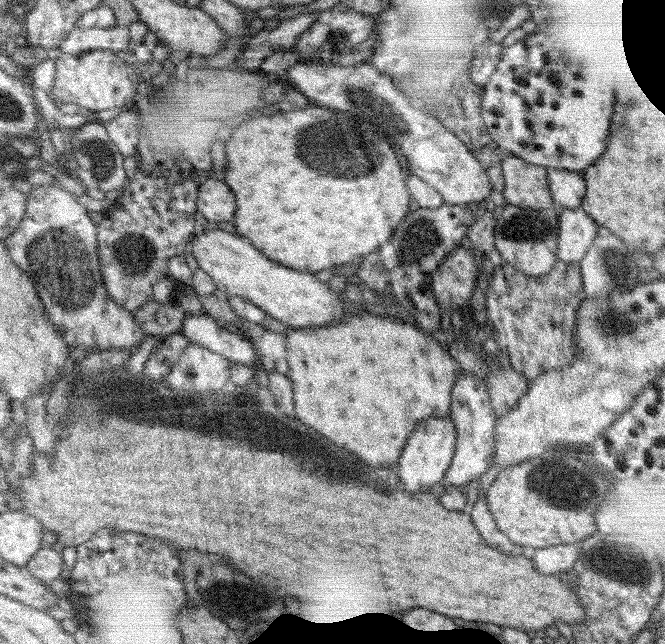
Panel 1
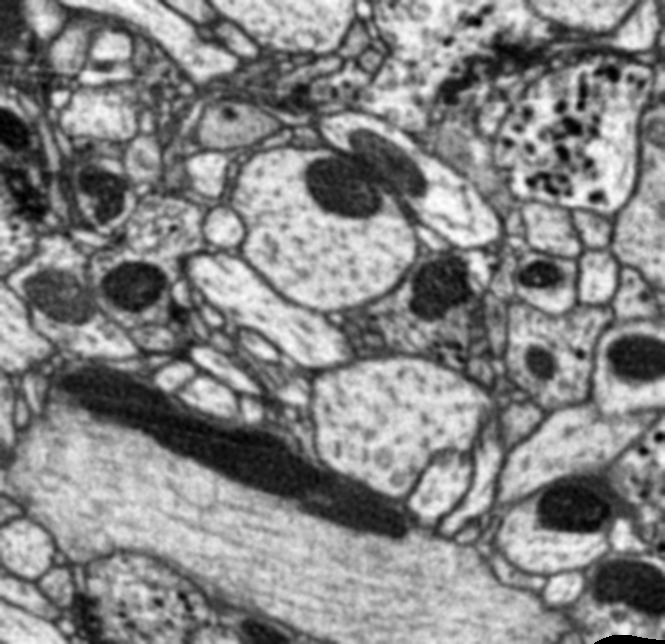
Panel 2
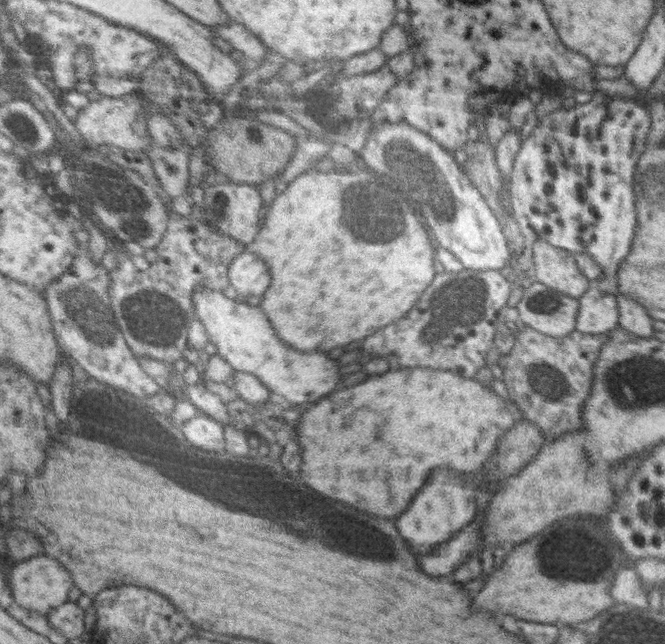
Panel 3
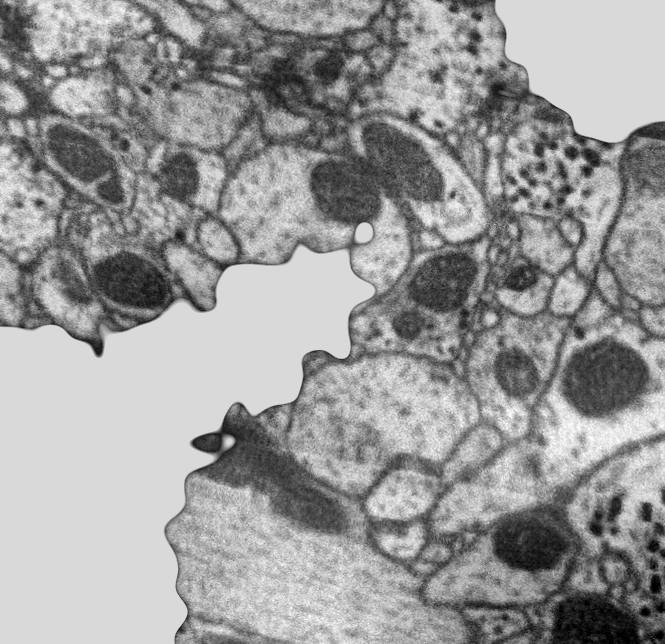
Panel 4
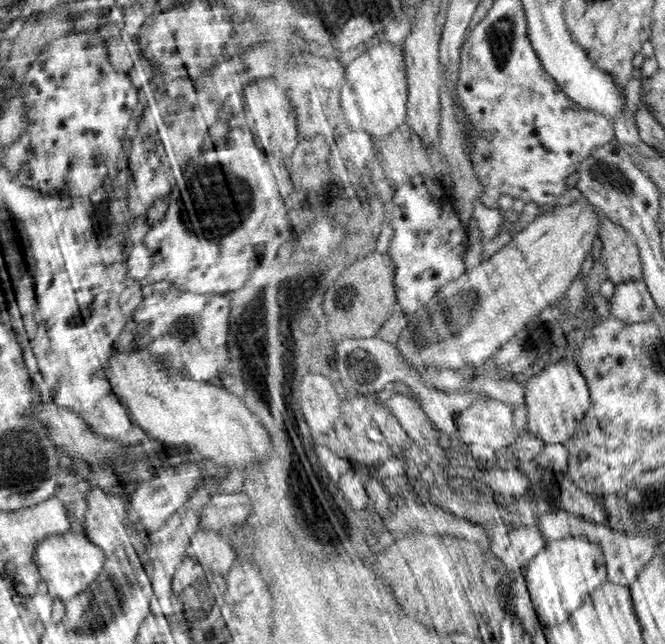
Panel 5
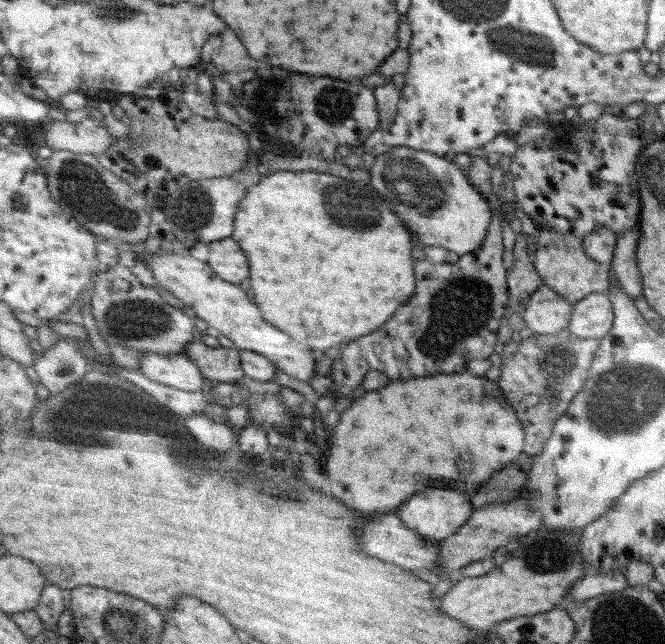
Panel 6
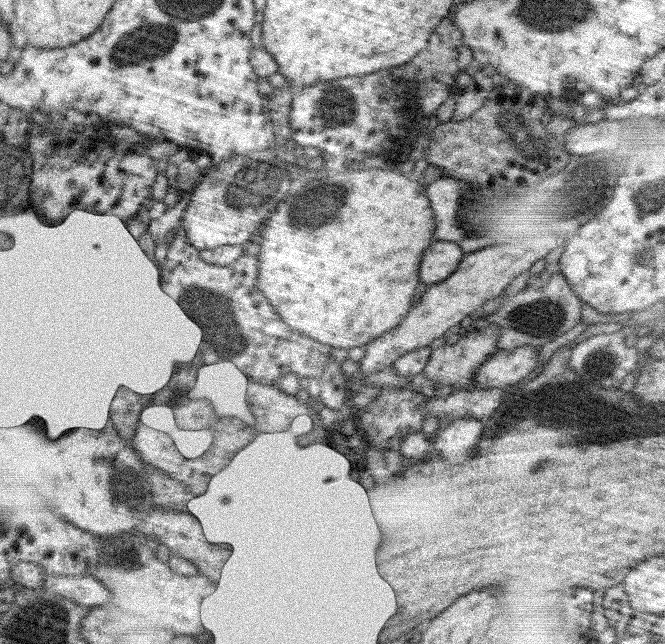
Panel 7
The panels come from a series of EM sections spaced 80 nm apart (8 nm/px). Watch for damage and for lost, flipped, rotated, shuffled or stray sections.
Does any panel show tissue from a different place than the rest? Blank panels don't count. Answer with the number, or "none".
5

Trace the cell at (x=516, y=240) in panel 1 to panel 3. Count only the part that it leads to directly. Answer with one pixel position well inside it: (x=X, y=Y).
(x=544, y=308)

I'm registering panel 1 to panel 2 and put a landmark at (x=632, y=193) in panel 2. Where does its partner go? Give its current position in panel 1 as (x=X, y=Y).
(x=603, y=154)

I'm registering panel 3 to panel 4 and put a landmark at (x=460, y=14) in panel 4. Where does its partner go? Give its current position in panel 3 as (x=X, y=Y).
(x=466, y=20)

